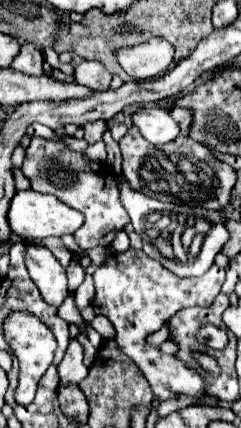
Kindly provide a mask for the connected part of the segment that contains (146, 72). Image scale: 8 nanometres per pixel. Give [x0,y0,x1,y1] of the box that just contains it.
[116,38,174,79]

